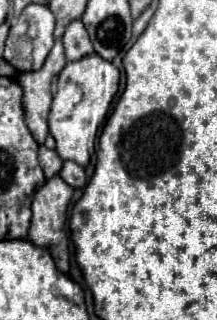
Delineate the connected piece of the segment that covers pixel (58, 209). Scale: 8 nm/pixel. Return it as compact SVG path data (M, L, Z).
M50 178L46 180L46 184L34 194L34 200L32 200L32 224L30 224L30 234L28 234L28 240L34 244L34 246L40 246L40 248L46 248L50 252L50 256L54 258L56 262L56 268L64 274L64 268L70 268L70 254L68 254L68 236L64 230L64 224L66 224L66 210L68 210L68 204L72 200L72 188L60 178Z

